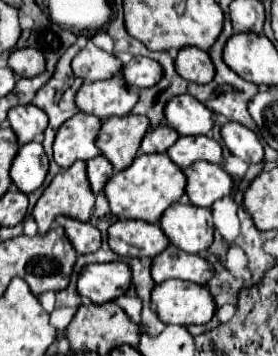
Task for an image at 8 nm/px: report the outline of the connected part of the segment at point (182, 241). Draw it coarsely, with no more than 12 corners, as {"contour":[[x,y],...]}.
{"contour":[[179,201],[161,229],[175,247],[195,255],[211,247],[211,209]]}

